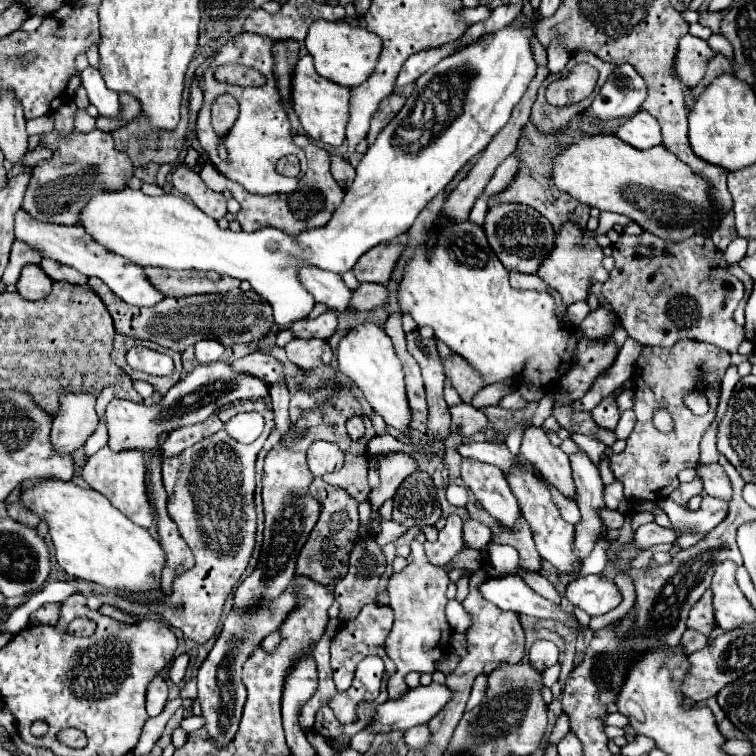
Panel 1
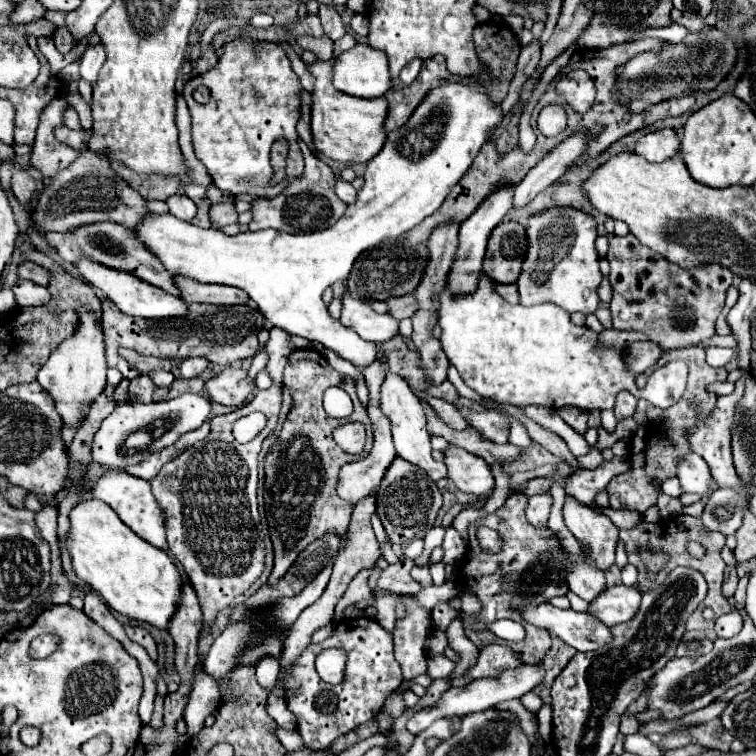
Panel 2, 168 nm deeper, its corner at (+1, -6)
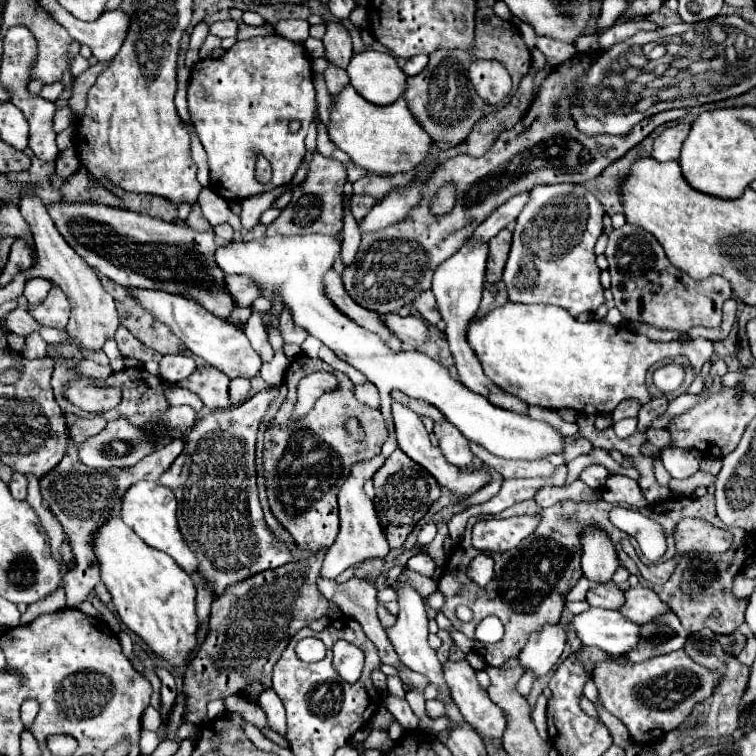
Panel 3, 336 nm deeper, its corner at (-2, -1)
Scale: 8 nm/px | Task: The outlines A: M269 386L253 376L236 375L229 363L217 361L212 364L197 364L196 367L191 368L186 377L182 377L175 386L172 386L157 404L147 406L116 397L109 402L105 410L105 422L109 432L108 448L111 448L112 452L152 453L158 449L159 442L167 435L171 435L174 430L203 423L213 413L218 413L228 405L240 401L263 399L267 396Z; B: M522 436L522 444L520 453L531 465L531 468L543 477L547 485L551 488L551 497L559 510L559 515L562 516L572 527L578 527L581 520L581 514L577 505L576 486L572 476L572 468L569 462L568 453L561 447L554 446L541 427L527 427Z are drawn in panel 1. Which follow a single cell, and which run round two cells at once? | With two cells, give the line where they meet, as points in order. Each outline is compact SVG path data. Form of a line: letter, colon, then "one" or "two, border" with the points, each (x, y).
A: one
B: two, border (551, 488), (555, 488), (576, 504)

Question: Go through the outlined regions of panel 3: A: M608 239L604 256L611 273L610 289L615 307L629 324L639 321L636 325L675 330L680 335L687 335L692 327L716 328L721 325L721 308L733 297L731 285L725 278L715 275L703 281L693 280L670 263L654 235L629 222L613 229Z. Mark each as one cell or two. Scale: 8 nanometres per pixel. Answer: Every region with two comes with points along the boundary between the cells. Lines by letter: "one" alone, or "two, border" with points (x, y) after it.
A: one

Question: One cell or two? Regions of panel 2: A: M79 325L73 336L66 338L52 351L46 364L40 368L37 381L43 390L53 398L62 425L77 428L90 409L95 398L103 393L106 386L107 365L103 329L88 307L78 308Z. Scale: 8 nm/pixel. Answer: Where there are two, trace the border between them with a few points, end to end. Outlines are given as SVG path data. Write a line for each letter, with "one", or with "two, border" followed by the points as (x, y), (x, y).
A: one

